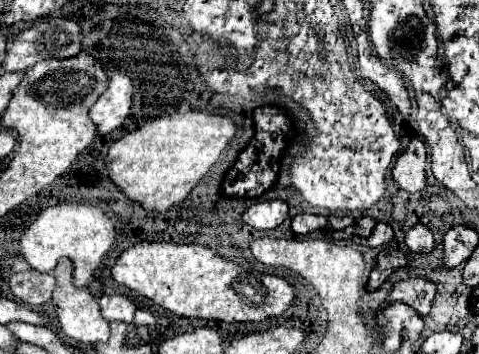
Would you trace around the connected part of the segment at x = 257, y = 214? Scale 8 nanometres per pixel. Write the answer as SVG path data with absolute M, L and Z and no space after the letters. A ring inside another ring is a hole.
M259 201L243 213L243 221L255 229L275 229L287 219L287 215L289 205L285 201Z

